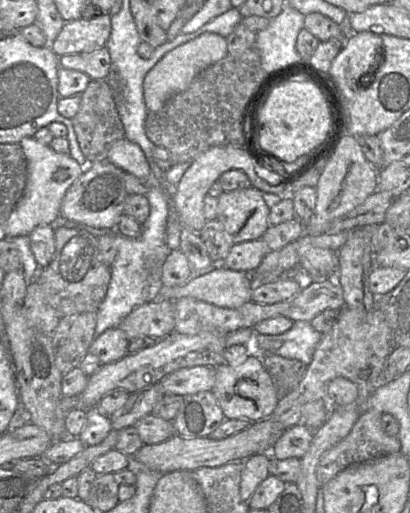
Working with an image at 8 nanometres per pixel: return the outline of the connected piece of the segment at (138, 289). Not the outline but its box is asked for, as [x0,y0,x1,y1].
[95,160,193,337]

